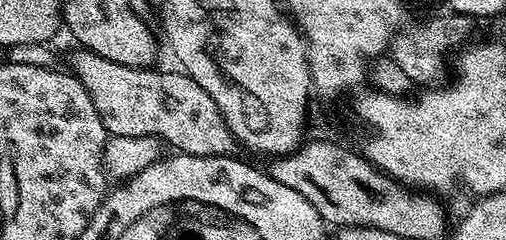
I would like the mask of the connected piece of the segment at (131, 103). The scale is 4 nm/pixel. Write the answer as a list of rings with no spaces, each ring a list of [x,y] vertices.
[[[79,47],[77,51],[70,60],[69,71],[88,90],[92,106],[96,106],[96,114],[100,114],[110,136],[157,136],[184,156],[228,156],[235,151],[234,135],[230,133],[230,127],[224,122],[216,102],[200,90],[200,82],[185,72],[154,72],[153,67],[120,66],[120,62],[108,62],[108,58],[100,58],[100,54],[92,54],[84,47]]]

